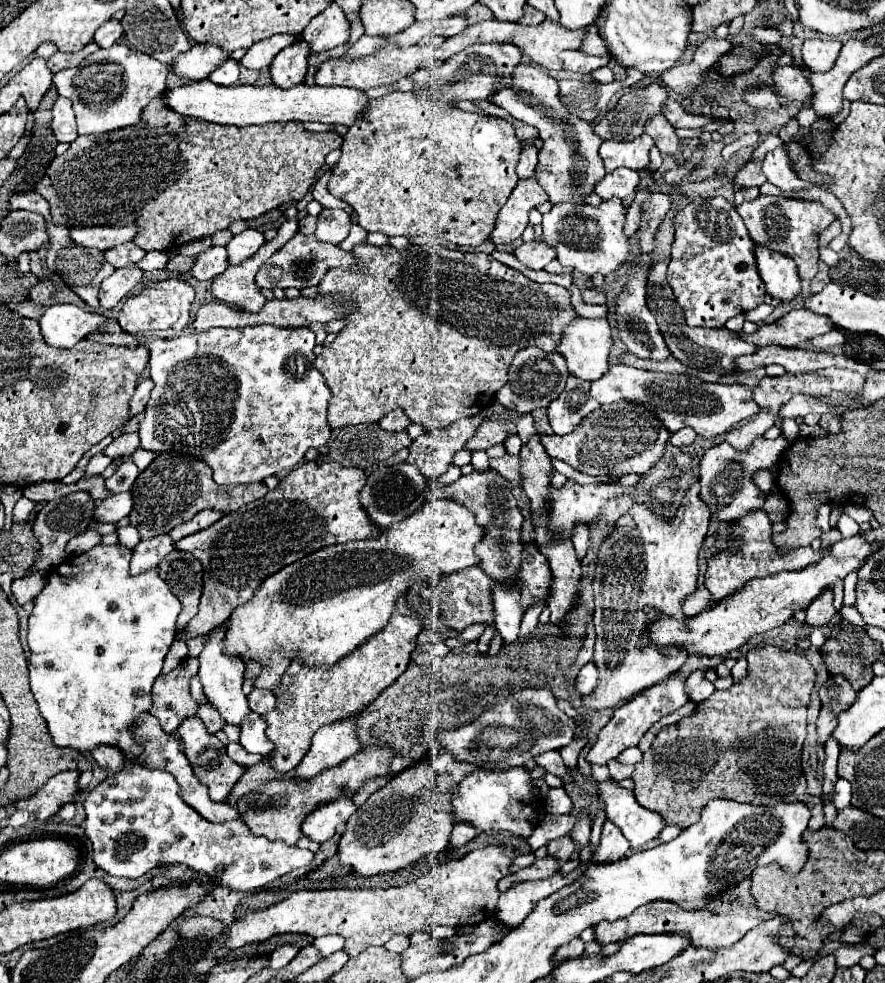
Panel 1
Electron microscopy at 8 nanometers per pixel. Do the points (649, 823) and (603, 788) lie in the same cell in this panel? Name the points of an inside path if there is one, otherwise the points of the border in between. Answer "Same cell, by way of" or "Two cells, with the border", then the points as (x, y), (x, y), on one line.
Same cell, by way of (648, 821)

